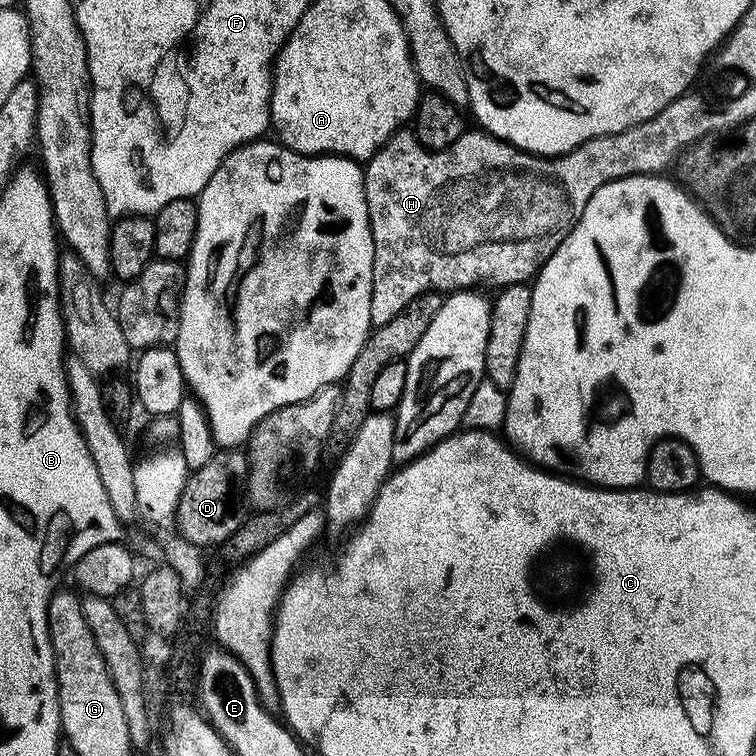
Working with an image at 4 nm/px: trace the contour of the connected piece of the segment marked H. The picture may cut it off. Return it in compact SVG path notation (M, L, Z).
M379 148L363 165L364 197L368 207L368 221L372 227L374 242L374 266L372 267L372 297L370 298L370 318L390 322L394 314L401 312L411 300L424 292L451 294L475 289L476 284L522 284L535 277L541 263L551 256L552 251L564 240L562 234L546 234L536 238L510 238L506 244L470 244L460 250L444 248L438 238L428 228L442 228L444 220L454 222L456 202L450 202L446 190L434 190L428 186L424 176L412 172L412 164L390 164L386 162L386 150Z

